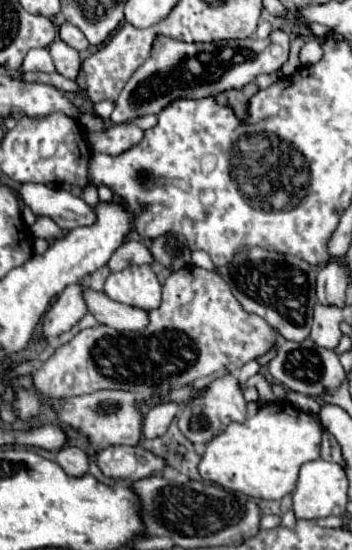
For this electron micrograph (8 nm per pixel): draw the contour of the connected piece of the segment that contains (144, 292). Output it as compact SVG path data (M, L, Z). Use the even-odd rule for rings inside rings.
M151 264L127 266L119 274L109 274L105 294L117 302L153 310L161 304L161 284Z

